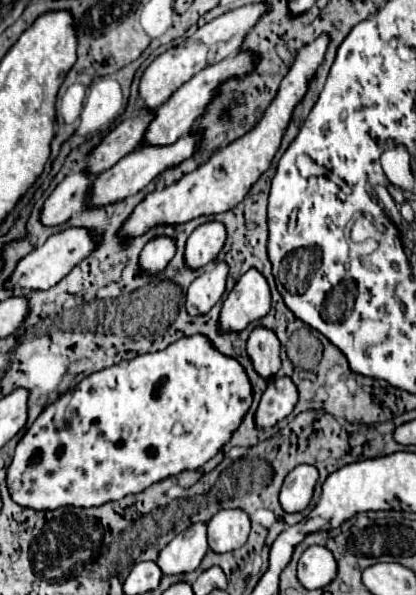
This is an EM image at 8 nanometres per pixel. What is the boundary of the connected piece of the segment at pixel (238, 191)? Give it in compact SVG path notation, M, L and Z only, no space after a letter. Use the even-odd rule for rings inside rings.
M322 33L312 43L304 45L298 51L290 71L282 79L274 101L266 109L264 117L254 125L254 129L248 131L246 135L242 135L240 139L228 143L226 147L218 149L204 165L200 165L192 173L184 175L180 181L172 183L170 187L156 189L154 193L150 193L134 209L132 217L128 217L120 235L134 237L134 235L142 235L144 231L148 231L148 227L156 227L156 225L164 225L164 223L168 223L168 225L186 223L200 215L214 215L214 213L234 209L244 199L244 195L250 191L250 187L258 181L258 177L270 167L270 163L280 147L280 141L284 137L284 131L292 119L292 111L306 95L308 83L314 79L316 69L324 61L324 53L326 53L328 45L330 45L330 37L326 33Z

